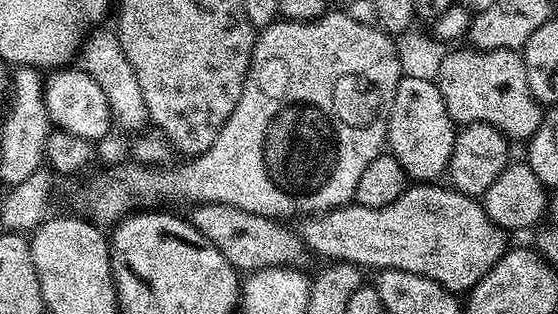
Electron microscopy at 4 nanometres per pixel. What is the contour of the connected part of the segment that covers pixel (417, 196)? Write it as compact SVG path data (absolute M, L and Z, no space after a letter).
M419 182L414 186L409 186L401 194L401 198L397 198L397 202L389 202L389 206L381 206L380 208L370 208L369 206L361 206L354 202L343 205L342 208L334 208L328 212L320 212L314 216L308 216L302 221L301 226L298 225L297 231L306 246L308 253L324 256L327 262L342 262L345 264L357 264L364 270L378 270L381 268L392 268L393 270L409 270L409 274L421 274L425 278L429 278L433 282L437 282L441 286L445 286L450 292L456 294L466 294L471 291L472 286L477 282L481 282L481 278L489 271L493 265L500 260L504 252L508 251L509 243L505 237L504 229L498 228L489 218L489 214L483 209L482 203L474 196L466 196L463 192L455 191L454 187L438 188L440 185L435 182Z

